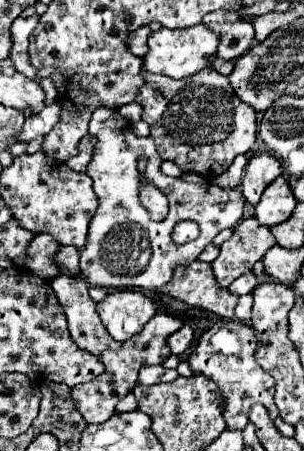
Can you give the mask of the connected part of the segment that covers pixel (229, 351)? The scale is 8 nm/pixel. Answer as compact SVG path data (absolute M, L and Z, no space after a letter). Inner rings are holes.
M218 321L200 337L198 345L188 357L188 363L194 373L210 377L220 387L226 399L224 419L230 429L246 427L248 413L254 403L262 403L270 411L270 419L278 417L278 409L274 405L274 379L256 363L256 345L256 331L252 327L244 325L242 321Z

